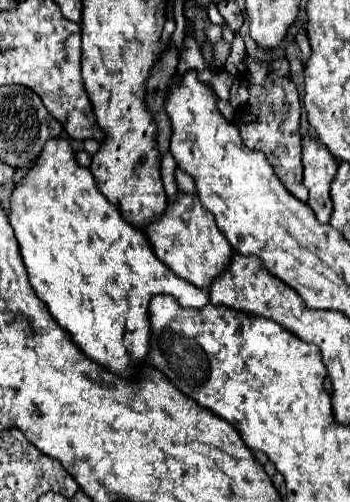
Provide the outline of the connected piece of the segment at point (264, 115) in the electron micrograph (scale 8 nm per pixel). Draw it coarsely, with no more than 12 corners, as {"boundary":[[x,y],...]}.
{"boundary":[[246,54],[252,122],[242,142],[270,160],[284,188],[302,184],[300,102],[286,58]]}

